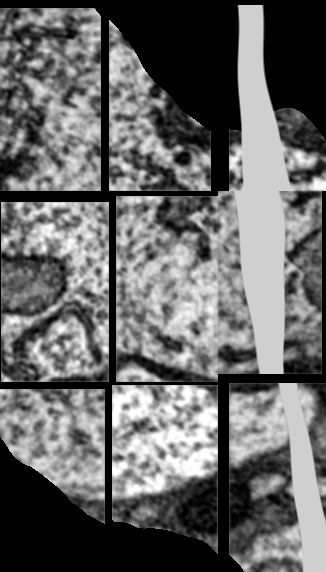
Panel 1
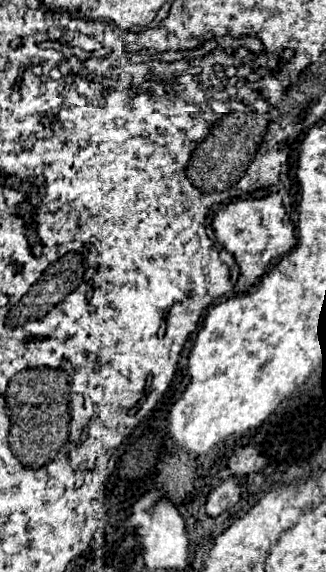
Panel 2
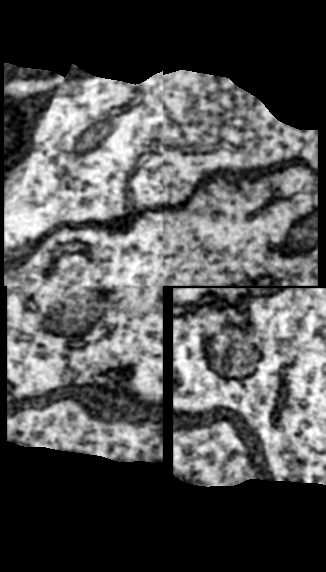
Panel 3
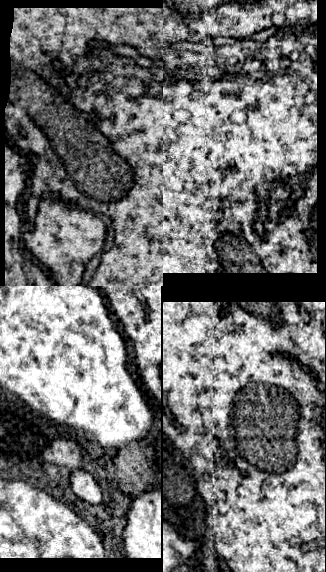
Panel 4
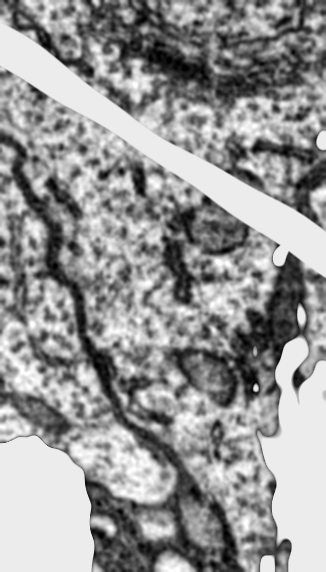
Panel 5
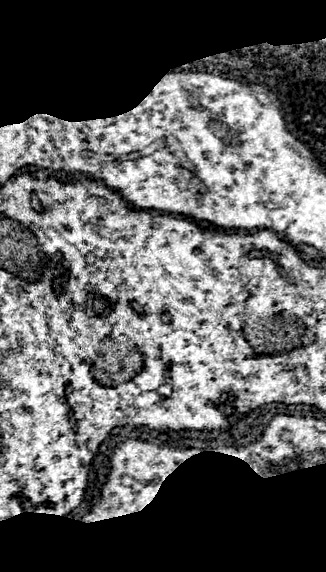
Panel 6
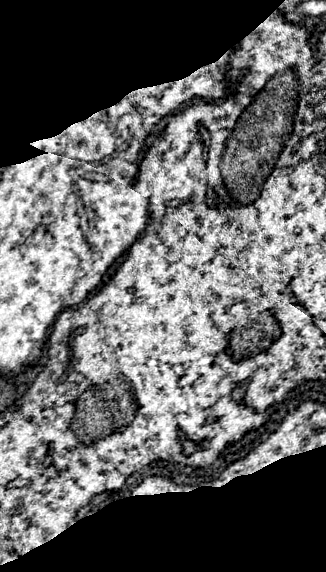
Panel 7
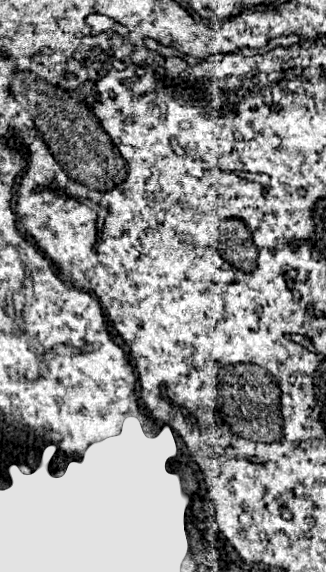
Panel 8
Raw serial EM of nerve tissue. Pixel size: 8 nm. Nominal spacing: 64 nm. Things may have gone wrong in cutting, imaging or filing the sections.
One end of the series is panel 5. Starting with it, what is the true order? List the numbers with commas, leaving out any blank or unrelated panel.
5, 3, 6, 7, 8, 1, 4, 2

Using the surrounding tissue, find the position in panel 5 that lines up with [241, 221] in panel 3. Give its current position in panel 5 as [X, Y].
[82, 223]

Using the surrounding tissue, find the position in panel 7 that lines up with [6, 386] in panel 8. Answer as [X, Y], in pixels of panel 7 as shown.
[22, 185]

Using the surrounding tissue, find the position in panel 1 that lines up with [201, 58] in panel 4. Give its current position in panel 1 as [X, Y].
[5, 135]

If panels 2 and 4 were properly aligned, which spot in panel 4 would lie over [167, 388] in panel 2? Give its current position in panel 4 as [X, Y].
[143, 375]

